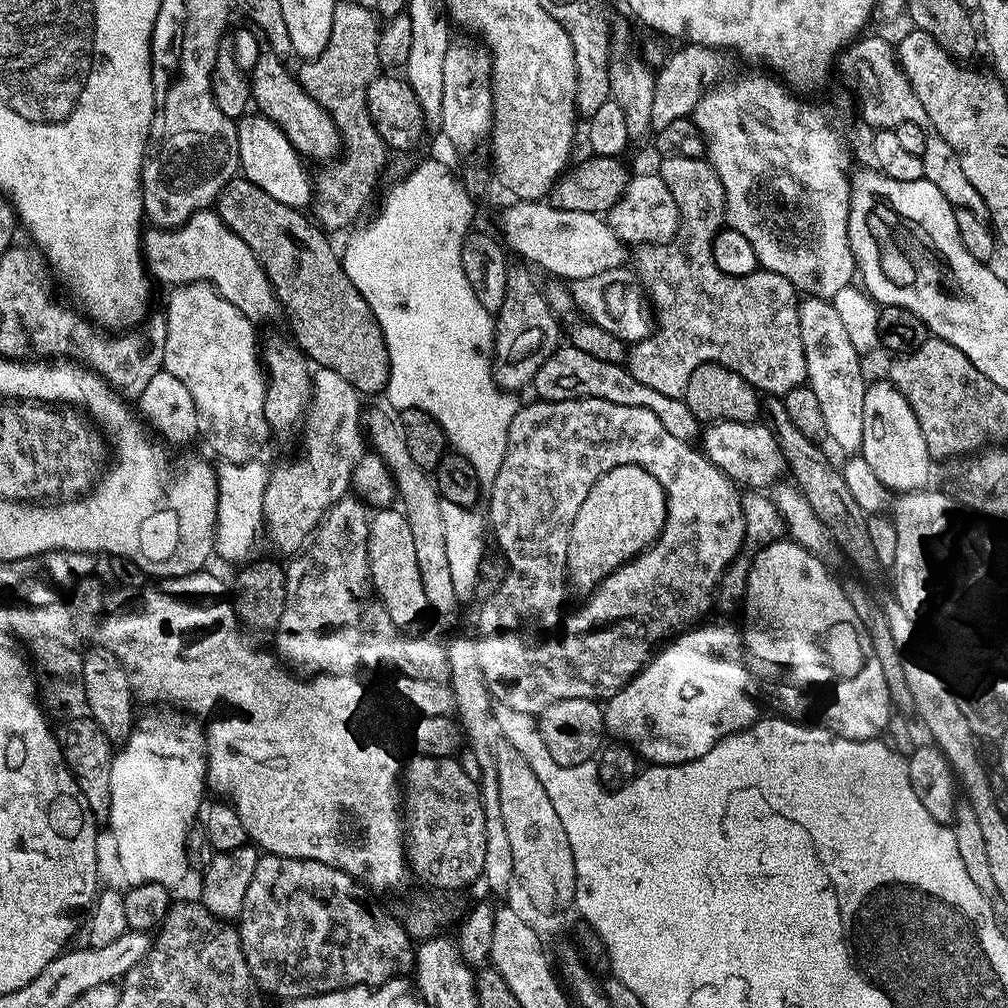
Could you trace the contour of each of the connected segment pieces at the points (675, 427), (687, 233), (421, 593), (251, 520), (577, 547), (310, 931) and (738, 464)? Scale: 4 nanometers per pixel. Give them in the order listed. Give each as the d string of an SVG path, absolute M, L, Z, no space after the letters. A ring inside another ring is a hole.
M571 346L557 348L556 352L546 358L546 362L542 362L538 374L532 379L531 387L536 388L536 396L541 401L605 399L606 402L618 403L621 406L648 407L670 434L685 442L695 441L695 436L702 428L701 421L684 405L681 397L658 394L658 390L650 390L650 386L642 386L642 382L635 380L623 363L611 364Z
M665 156L660 162L656 173L670 190L679 214L677 232L671 241L662 244L662 250L664 250L664 258L677 259L678 252L684 248L684 244L696 246L700 244L700 240L713 243L726 220L725 191L722 190L721 180L715 170L705 159Z
M395 507L381 508L371 517L368 525L368 574L371 587L374 589L374 592L380 595L377 596L379 603L384 605L386 614L390 614L390 622L394 622L394 626L398 626L402 630L411 629L411 624L418 623L423 618L424 612L427 613L429 611L426 590L422 590L422 574L418 574L418 557L414 555L414 534L410 534L410 522L404 517L403 511L397 510Z
M260 460L248 461L245 464L230 463L228 461L221 461L217 463L214 468L217 484L217 514L216 527L214 529L214 548L213 553L218 557L230 562L245 561L250 548L254 544L254 540L260 530L263 529L263 498L265 488L268 484L269 467L265 467Z
M637 464L620 465L608 472L602 473L594 482L590 494L582 506L578 506L578 514L570 526L568 539L567 579L576 588L595 589L611 572L616 572L623 564L639 556L645 548L656 543L661 530L664 528L664 519L668 517L668 497L664 494L664 487L646 469Z
M269 854L261 855L256 863L254 878L250 878L250 886L246 889L246 898L242 902L242 910L238 917L238 931L242 942L242 954L250 966L250 974L254 974L256 984L260 991L269 997L280 996L281 1001L297 1000L303 996L317 996L327 992L337 992L343 988L359 988L367 986L369 988L379 988L388 980L404 978L413 971L414 968L414 941L408 934L407 928L399 919L396 920L384 908L379 908L376 904L371 904L364 897L364 892L359 888L357 877L346 873L341 869L332 868L330 865L312 860L296 860L293 857L280 857Z
M717 420L711 425L712 428L712 452L710 459L729 480L737 485L743 486L748 490L768 490L768 487L779 478L785 475L786 465L784 455L776 441L776 435L772 433L771 428L764 422L753 422L743 424L742 422L730 422L729 420Z

